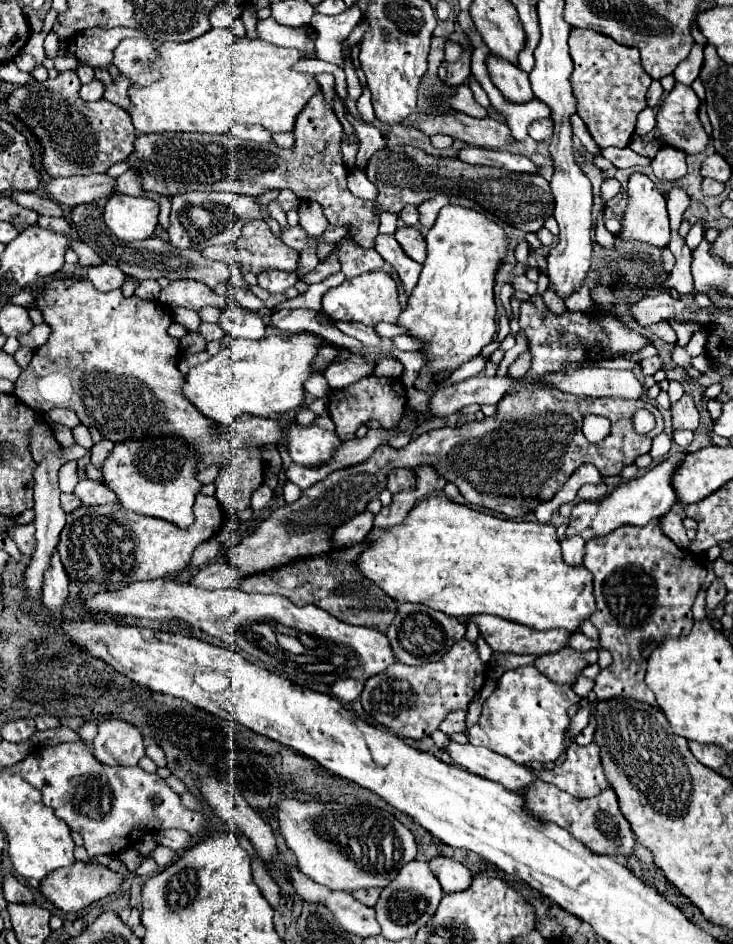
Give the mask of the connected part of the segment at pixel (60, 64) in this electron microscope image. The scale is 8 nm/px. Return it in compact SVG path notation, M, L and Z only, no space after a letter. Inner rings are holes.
M58 56L55 58L54 68L59 72L66 70L75 70L77 60L74 56Z

